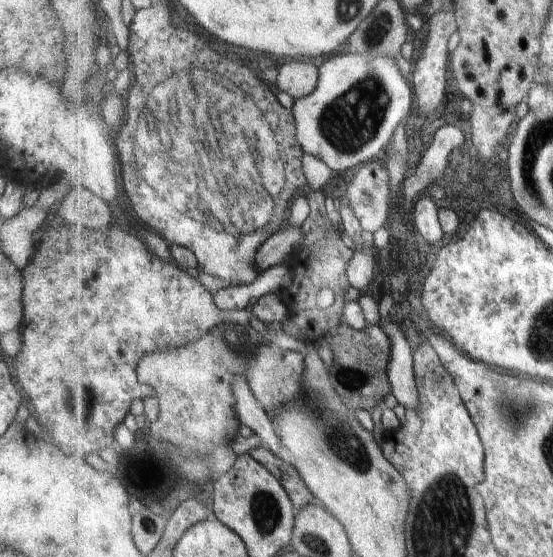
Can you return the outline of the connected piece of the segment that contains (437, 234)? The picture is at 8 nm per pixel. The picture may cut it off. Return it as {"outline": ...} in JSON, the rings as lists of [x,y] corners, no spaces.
{"outline":[[[426,197],[416,203],[416,207],[413,208],[415,227],[422,237],[429,243],[436,243],[444,237],[445,231],[439,220],[440,210],[438,205]]]}

